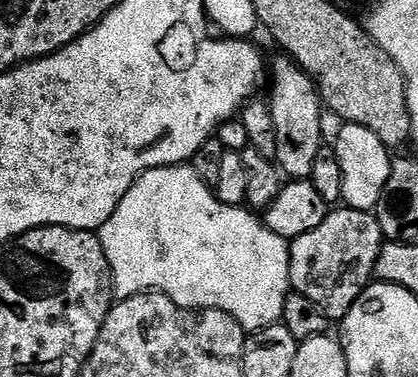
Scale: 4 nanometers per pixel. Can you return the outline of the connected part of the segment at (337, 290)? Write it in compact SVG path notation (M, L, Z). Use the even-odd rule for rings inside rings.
M336 209L329 212L318 228L291 239L288 248L291 289L318 304L329 320L342 320L373 281L374 264L386 241L375 213Z

